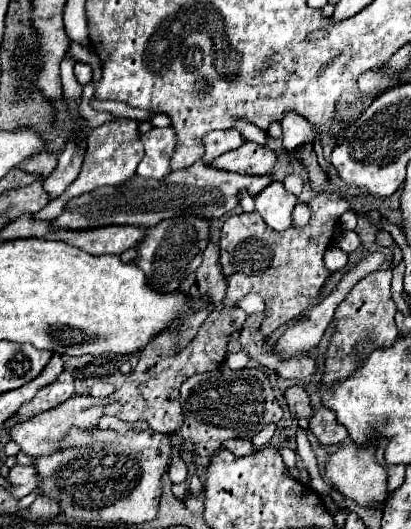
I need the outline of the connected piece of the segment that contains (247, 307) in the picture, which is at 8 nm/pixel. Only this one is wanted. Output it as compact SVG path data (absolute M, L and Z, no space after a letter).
M247 295L241 303L239 303L239 307L247 313L247 315L259 315L259 313L263 313L263 299L259 297L259 295Z

